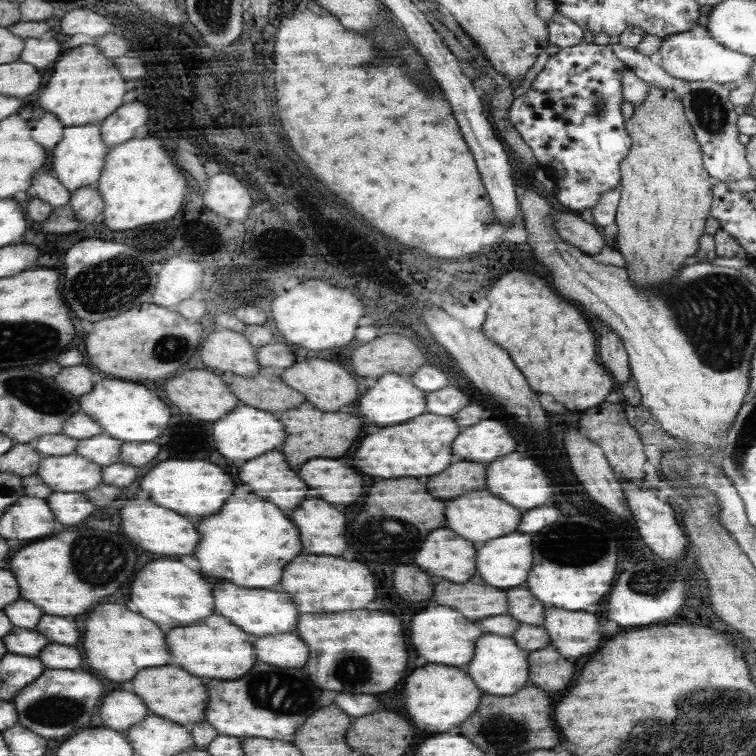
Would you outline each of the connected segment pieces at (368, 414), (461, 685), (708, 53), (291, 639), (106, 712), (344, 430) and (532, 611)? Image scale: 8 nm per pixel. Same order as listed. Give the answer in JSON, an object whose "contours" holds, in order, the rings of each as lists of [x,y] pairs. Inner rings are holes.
{"contours":[[[[384,374],[364,398],[360,398],[360,416],[378,426],[394,426],[408,422],[426,412],[426,392],[416,388],[410,378],[400,374]]],[[[426,664],[422,668],[416,668],[406,678],[406,700],[404,708],[412,722],[420,726],[422,730],[428,730],[432,734],[436,732],[448,732],[454,726],[460,726],[470,714],[474,714],[482,689],[474,684],[471,675],[462,672],[459,667],[440,664]]],[[[697,24],[688,32],[680,32],[664,37],[658,53],[662,59],[662,68],[676,78],[694,81],[712,81],[718,84],[741,83],[749,78],[754,58],[739,51],[732,51],[717,41],[707,29]]],[[[278,634],[256,640],[256,650],[260,650],[260,660],[284,666],[284,668],[302,668],[308,660],[308,646],[296,634]]],[[[116,690],[110,696],[106,696],[100,706],[102,724],[120,732],[130,730],[134,724],[145,720],[148,714],[150,712],[140,696],[122,690]]],[[[304,402],[296,410],[282,412],[284,422],[288,422],[288,430],[292,430],[292,438],[288,438],[288,446],[284,446],[284,454],[292,458],[292,466],[300,466],[310,458],[340,458],[350,446],[358,440],[362,430],[362,420],[344,412],[322,412],[314,404]]],[[[514,587],[506,591],[508,615],[524,624],[543,626],[546,606],[540,604],[540,601],[528,590],[528,587]]]]}

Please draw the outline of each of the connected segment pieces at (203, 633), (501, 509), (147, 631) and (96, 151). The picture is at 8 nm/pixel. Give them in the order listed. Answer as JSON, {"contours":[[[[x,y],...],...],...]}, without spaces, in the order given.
{"contours":[[[[212,614],[208,622],[170,630],[168,642],[172,642],[172,654],[176,654],[176,662],[172,662],[172,666],[184,666],[184,670],[192,670],[192,674],[200,674],[200,678],[236,680],[250,672],[256,662],[250,636],[218,614]]],[[[475,490],[472,494],[464,494],[448,502],[448,522],[452,522],[452,530],[477,545],[515,533],[519,530],[523,517],[523,510],[504,502],[502,498],[490,494],[488,490]]],[[[104,604],[92,610],[84,624],[84,654],[88,654],[88,666],[114,682],[132,680],[142,668],[154,668],[170,664],[172,654],[168,652],[164,632],[142,614],[128,610],[122,604]]],[[[90,123],[84,126],[65,127],[63,137],[52,150],[52,174],[70,192],[85,186],[97,186],[99,178],[103,174],[106,165],[106,158],[109,154],[109,146],[104,142],[99,123]]]]}

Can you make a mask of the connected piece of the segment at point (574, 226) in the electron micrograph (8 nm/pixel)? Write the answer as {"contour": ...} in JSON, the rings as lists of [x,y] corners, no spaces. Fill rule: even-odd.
{"contour":[[[554,211],[552,220],[559,226],[560,238],[588,255],[598,255],[604,250],[604,237],[596,224],[586,222],[580,215],[568,211]]]}

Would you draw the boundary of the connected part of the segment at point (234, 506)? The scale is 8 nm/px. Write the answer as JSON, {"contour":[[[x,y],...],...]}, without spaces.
{"contour":[[[256,494],[244,496],[244,500],[232,498],[220,514],[204,518],[198,526],[204,530],[204,546],[200,546],[200,554],[194,554],[200,562],[200,570],[208,576],[236,582],[238,586],[278,586],[284,566],[288,566],[302,550],[296,524],[278,506]]]}

